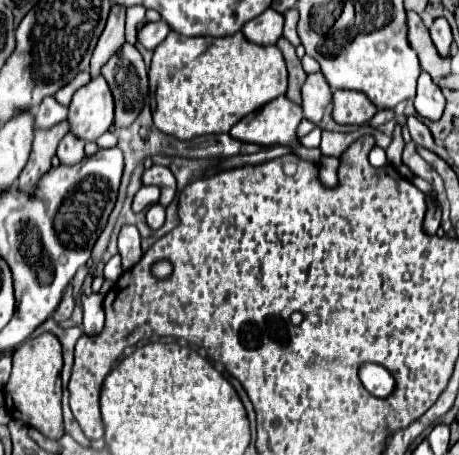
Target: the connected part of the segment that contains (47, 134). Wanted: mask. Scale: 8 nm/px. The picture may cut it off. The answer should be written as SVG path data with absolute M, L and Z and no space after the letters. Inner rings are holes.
M63 120L57 126L49 128L49 130L37 130L35 132L35 140L33 140L33 150L29 156L27 166L23 168L21 176L19 176L19 188L31 192L33 186L37 186L39 178L51 168L51 158L55 156L57 144L61 142L61 138L69 132L69 122Z

